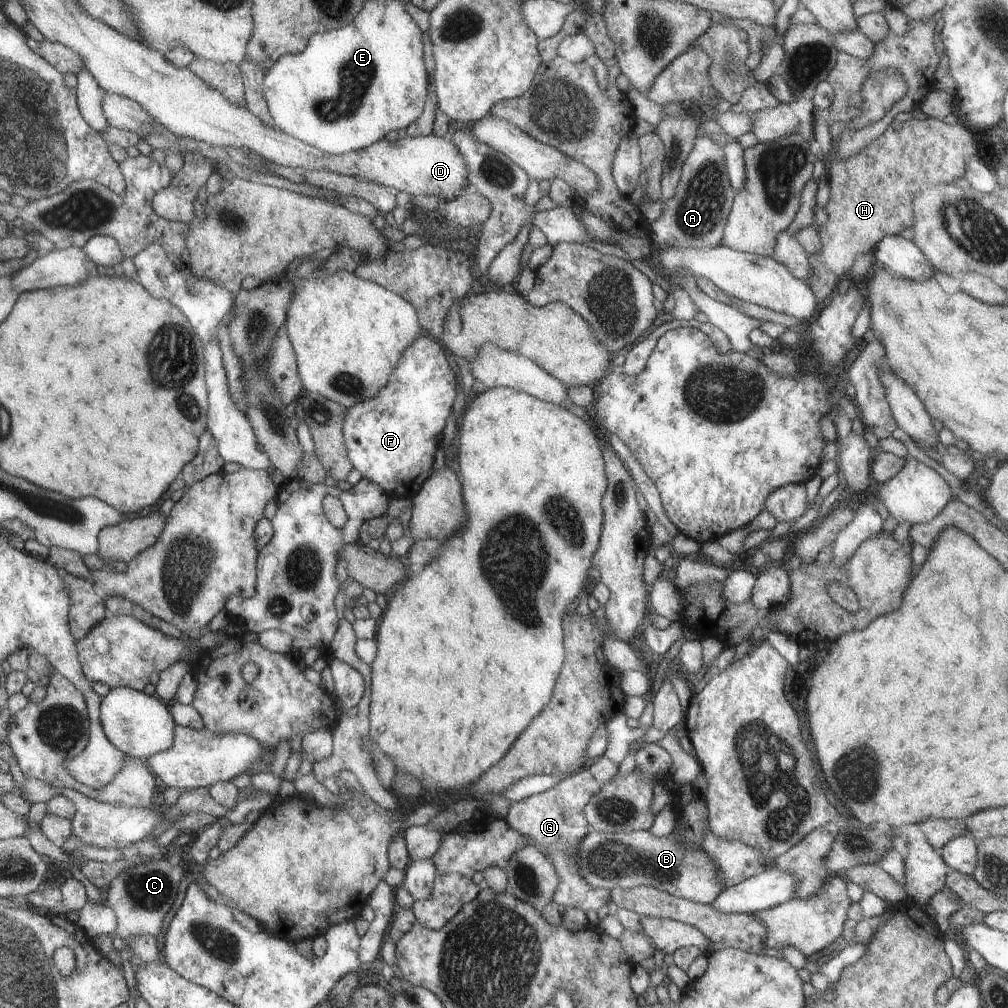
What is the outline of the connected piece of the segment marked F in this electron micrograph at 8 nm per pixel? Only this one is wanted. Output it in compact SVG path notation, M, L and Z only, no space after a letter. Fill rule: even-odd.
M428 334L420 335L403 353L389 383L373 399L346 409L343 435L347 446L347 455L363 478L378 483L392 497L413 498L425 480L432 475L434 454L442 440L442 430L448 416L452 414L452 404L456 398L456 380L442 346Z

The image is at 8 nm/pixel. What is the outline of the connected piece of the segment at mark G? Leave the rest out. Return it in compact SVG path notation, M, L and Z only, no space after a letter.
M586 768L564 777L544 792L533 794L519 801L511 801L508 814L504 818L510 827L527 838L528 844L542 850L552 863L559 878L553 901L562 905L564 909L580 908L584 912L600 910L612 899L611 891L592 888L581 877L578 858L576 858L578 853L575 852L575 848L579 848L579 842L585 838L586 828L588 828L584 814L582 814L582 806L588 804L603 786L604 784Z

